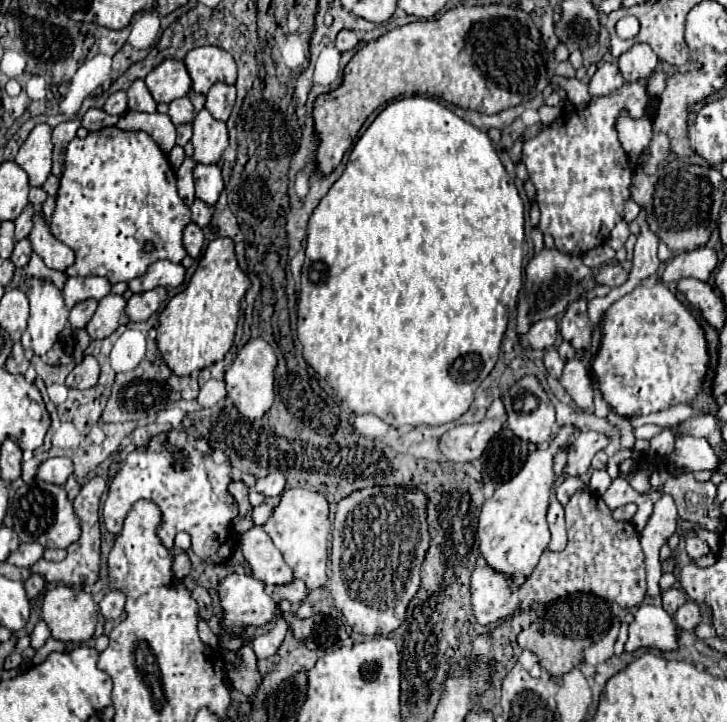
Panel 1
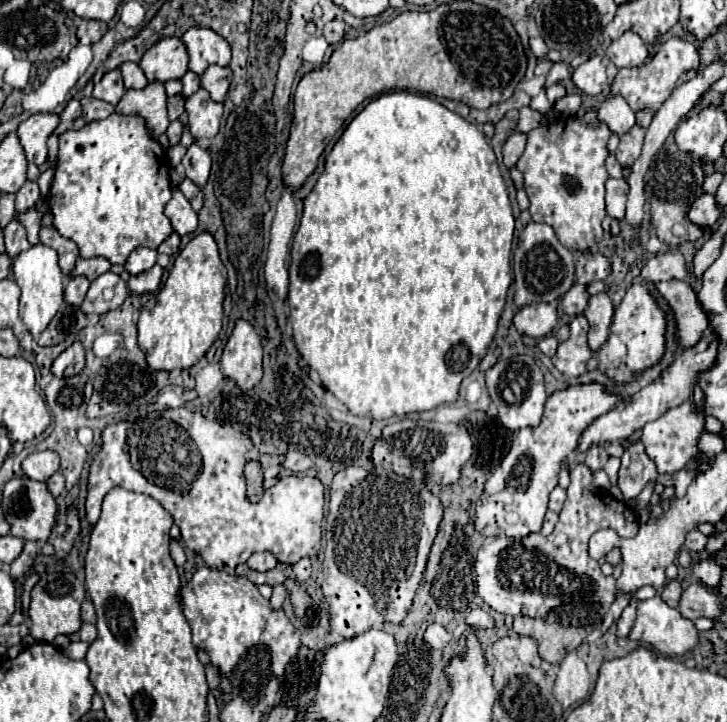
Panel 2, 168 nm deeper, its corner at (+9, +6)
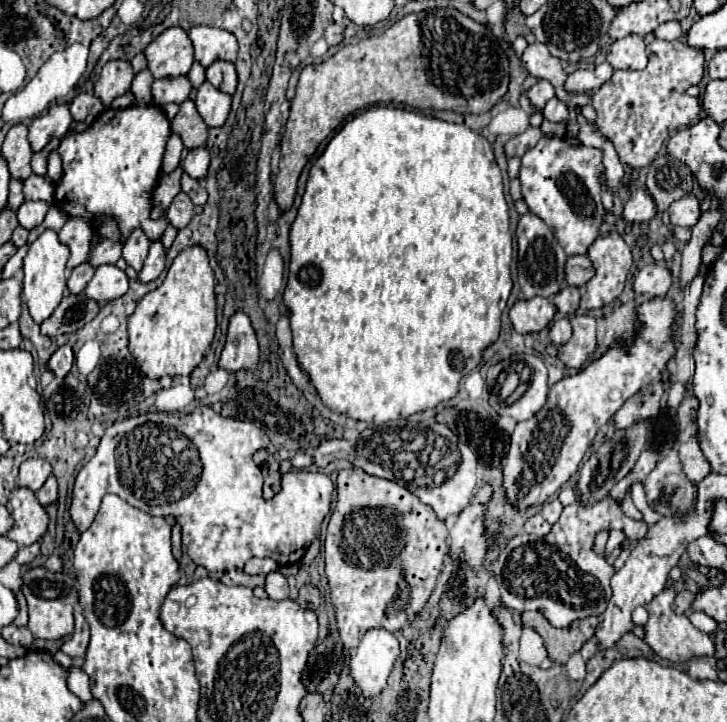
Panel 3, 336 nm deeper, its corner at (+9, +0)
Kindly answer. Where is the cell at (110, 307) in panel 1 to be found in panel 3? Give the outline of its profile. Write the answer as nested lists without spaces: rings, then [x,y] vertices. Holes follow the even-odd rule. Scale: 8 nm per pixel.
[[[100,266],[96,268],[94,278],[88,282],[84,294],[86,298],[94,298],[98,304],[112,302],[128,292],[128,278],[116,266]]]

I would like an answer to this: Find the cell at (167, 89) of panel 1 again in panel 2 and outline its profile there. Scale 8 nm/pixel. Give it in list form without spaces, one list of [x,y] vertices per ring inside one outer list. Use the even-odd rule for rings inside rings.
[[[168,36],[156,42],[148,52],[142,56],[140,66],[148,80],[172,80],[182,78],[188,70],[188,52],[180,38]]]

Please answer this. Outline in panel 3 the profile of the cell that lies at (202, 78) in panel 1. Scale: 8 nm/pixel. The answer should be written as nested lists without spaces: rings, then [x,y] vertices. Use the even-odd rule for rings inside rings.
[[[194,26],[190,28],[188,36],[194,44],[194,60],[200,62],[204,68],[208,68],[216,60],[236,60],[238,42],[234,34],[210,26]]]

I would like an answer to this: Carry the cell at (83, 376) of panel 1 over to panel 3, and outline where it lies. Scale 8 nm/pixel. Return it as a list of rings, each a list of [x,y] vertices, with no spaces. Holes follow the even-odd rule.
[[[64,344],[64,346],[60,346],[60,348],[52,354],[52,358],[48,360],[48,370],[52,370],[56,378],[64,378],[64,376],[70,372],[72,364],[74,364],[72,346],[70,346],[70,344]]]

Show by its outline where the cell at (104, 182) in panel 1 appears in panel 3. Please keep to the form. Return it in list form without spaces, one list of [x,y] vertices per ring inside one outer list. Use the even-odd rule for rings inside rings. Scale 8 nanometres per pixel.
[[[158,106],[104,110],[88,130],[62,138],[58,152],[64,162],[64,172],[56,182],[54,204],[66,216],[86,218],[86,222],[94,222],[96,218],[118,220],[122,244],[126,244],[126,238],[136,228],[144,230],[150,242],[160,240],[168,218],[162,214],[154,220],[150,212],[154,208],[154,190],[168,138],[170,122]]]

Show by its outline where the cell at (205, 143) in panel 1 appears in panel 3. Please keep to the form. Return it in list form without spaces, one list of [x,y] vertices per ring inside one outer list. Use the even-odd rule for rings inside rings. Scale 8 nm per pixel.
[[[204,82],[198,88],[198,96],[194,104],[208,128],[220,128],[230,112],[230,96],[216,90],[210,82]]]

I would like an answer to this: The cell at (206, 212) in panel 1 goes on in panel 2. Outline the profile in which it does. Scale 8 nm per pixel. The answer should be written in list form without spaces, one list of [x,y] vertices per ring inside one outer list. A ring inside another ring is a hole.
[[[184,178],[178,188],[180,188],[180,192],[190,200],[192,208],[198,212],[198,210],[202,208],[202,200],[204,200],[204,198],[202,198],[202,190],[200,190],[192,180],[188,180],[188,178]]]

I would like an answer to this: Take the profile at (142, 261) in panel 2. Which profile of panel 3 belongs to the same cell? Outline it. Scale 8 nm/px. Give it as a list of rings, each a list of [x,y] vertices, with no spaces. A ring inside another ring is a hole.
[[[134,230],[122,248],[122,256],[136,272],[142,270],[146,254],[150,250],[150,240],[142,234],[142,230]]]

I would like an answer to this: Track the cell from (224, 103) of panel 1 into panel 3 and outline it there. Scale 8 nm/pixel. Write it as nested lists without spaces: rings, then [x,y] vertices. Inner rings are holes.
[[[216,60],[214,64],[210,64],[206,68],[206,80],[222,90],[224,94],[234,94],[236,90],[236,68],[232,62],[224,62],[224,60]]]

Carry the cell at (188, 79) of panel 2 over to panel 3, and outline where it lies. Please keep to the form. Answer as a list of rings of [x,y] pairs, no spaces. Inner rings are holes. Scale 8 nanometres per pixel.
[[[198,62],[192,64],[192,68],[190,68],[190,72],[188,72],[188,80],[190,80],[190,84],[192,84],[194,90],[198,90],[198,86],[202,86],[202,82],[206,80],[206,78],[204,78],[204,72],[206,72],[206,70],[204,70]]]

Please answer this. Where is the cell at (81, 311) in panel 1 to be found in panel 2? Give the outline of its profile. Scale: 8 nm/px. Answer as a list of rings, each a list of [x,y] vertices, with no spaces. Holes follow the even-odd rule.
[[[72,276],[68,280],[68,286],[64,288],[64,300],[68,304],[74,304],[74,306],[80,306],[86,292],[88,292],[88,286],[90,286],[90,280],[86,276]]]

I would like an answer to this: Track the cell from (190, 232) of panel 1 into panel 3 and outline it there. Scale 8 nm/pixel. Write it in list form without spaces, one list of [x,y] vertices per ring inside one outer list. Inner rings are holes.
[[[180,192],[180,194],[172,200],[170,208],[166,210],[166,218],[168,218],[168,222],[170,222],[176,230],[182,230],[182,228],[186,228],[186,226],[190,224],[192,216],[194,216],[194,204],[192,204],[192,200],[188,198],[188,194]]]

